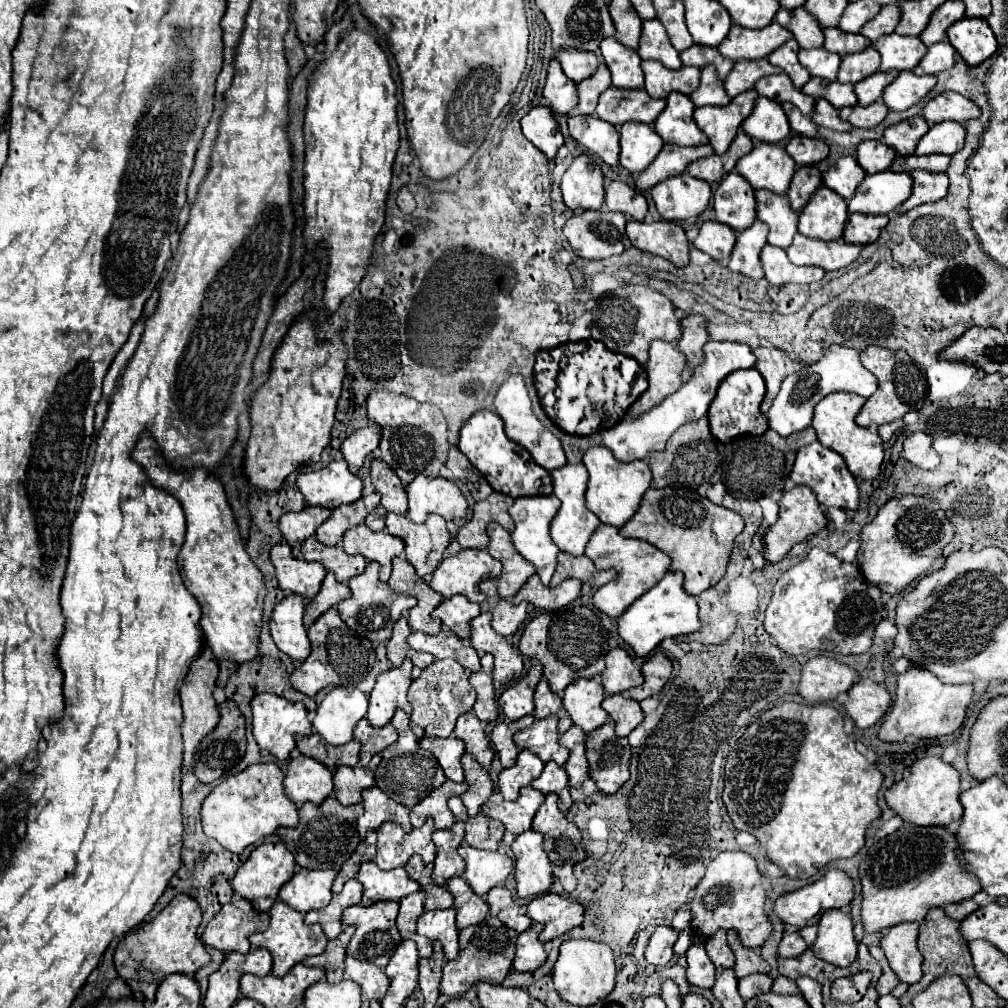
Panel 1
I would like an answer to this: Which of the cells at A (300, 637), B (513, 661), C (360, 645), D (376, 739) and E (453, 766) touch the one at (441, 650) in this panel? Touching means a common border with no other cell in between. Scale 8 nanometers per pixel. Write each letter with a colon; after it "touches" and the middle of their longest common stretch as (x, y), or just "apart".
A: apart
B: touches (473, 647)
C: apart
D: apart
E: apart

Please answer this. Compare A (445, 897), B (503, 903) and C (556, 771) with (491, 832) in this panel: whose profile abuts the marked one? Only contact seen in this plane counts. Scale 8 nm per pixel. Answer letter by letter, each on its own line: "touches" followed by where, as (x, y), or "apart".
A: apart
B: apart
C: apart

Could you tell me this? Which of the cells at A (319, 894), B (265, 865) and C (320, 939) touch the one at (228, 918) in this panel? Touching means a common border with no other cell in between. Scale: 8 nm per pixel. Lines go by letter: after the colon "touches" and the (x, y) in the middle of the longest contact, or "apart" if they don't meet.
A: apart
B: touches (251, 904)
C: touches (249, 940)

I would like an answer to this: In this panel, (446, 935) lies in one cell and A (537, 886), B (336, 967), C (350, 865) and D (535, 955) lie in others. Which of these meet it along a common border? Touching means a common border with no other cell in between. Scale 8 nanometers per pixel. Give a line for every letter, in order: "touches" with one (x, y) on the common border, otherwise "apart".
A: apart
B: apart
C: apart
D: apart

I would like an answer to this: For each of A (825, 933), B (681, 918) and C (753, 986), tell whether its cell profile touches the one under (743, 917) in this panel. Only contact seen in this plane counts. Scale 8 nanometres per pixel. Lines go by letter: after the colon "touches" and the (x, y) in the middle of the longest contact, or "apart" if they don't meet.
A: apart
B: touches (691, 914)
C: apart

